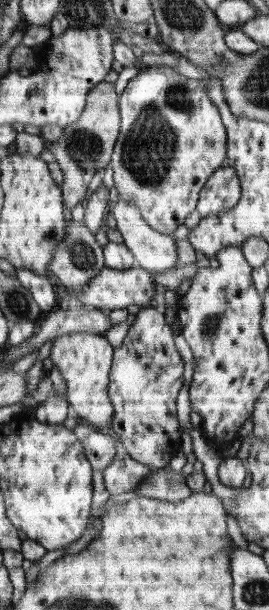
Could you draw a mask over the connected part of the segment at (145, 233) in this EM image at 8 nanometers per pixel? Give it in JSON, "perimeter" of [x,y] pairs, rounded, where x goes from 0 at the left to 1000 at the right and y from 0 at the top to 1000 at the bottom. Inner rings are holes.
{"perimeter":[[[439,326],[424,343],[416,343],[416,354],[431,359],[431,374],[454,384],[457,398],[476,405],[498,420],[506,438],[558,444],[558,449],[610,448],[662,439],[662,420],[654,415],[654,393],[632,385],[606,385],[535,362],[513,339],[483,336],[461,326]]]}

